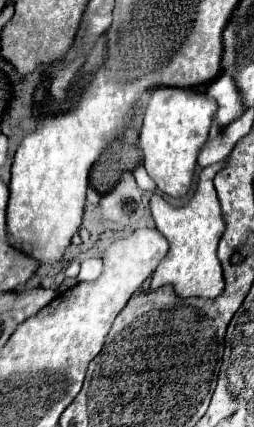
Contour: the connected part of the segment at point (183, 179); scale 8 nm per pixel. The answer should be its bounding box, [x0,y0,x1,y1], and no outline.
[140,88,218,198]

